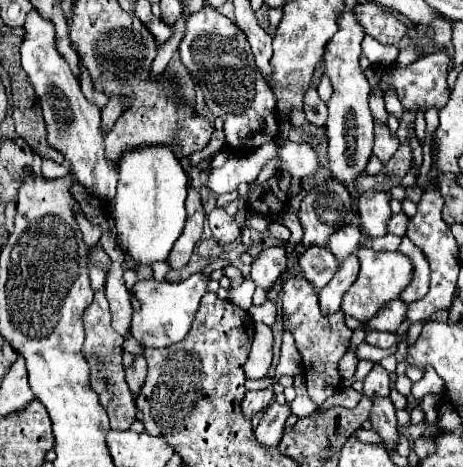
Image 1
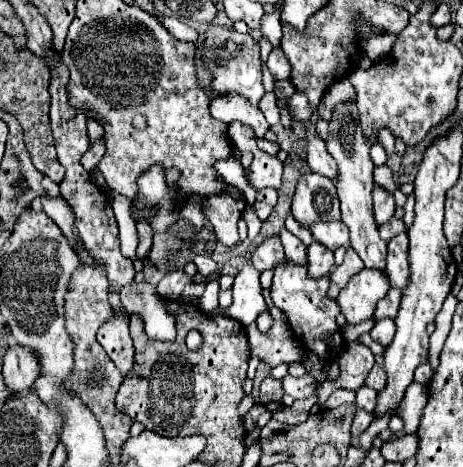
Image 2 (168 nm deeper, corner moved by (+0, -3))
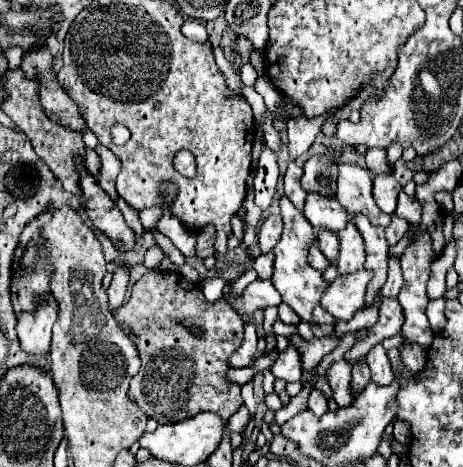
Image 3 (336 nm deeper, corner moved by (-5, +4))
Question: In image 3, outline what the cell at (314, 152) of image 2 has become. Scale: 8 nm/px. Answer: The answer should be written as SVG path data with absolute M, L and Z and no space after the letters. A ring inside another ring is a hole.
M338 165L340 175L338 175L338 187L336 187L336 199L340 205L350 213L356 215L360 213L372 221L372 225L388 225L390 215L382 213L378 205L372 199L373 183L370 173L358 165Z

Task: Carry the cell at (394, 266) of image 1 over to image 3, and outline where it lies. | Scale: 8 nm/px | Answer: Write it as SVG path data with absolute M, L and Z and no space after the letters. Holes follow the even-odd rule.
M368 269L338 275L324 291L324 297L320 299L322 309L328 311L338 321L350 321L354 313L364 305L366 285L370 283L370 279L372 271Z

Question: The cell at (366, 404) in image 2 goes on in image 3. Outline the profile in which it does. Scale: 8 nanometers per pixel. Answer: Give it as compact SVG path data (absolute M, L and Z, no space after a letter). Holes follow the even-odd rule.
M354 363L352 365L352 387L356 395L364 391L364 387L370 383L370 369L366 363Z

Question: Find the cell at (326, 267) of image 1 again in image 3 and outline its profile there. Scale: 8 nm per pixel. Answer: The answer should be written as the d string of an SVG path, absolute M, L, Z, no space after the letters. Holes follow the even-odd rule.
M328 229L320 231L316 235L316 241L318 241L318 247L320 251L330 259L330 261L336 261L338 257L338 235L336 233L328 233Z

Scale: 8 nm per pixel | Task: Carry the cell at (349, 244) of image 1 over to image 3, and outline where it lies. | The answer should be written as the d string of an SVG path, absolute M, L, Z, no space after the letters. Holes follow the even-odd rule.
M306 193L302 213L316 231L328 229L332 233L338 233L348 223L346 209L334 197L322 197L318 193Z

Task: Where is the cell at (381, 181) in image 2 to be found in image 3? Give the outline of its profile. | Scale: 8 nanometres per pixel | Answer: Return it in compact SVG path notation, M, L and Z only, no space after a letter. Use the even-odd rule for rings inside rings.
M368 149L368 153L364 157L366 157L366 167L370 169L370 173L374 173L374 175L390 173L384 149Z

